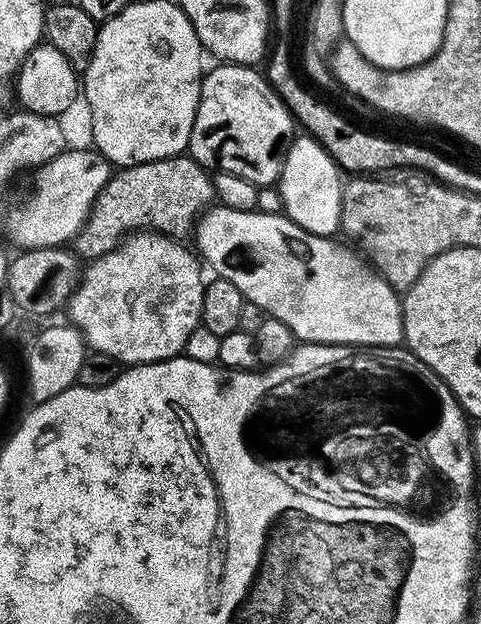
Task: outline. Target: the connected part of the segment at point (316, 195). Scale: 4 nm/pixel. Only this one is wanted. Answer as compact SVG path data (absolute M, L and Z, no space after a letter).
M299 134L292 139L282 157L283 169L277 189L283 203L282 211L309 234L334 237L343 223L343 186L341 169L335 159L312 136Z

